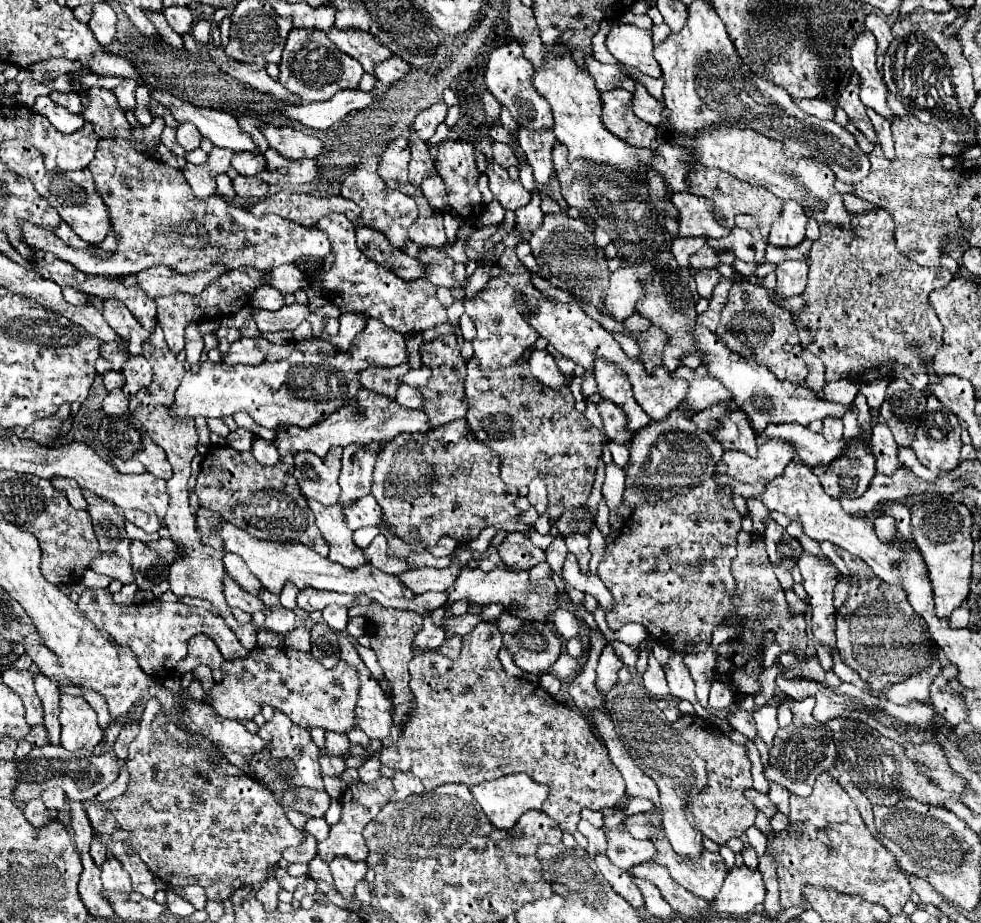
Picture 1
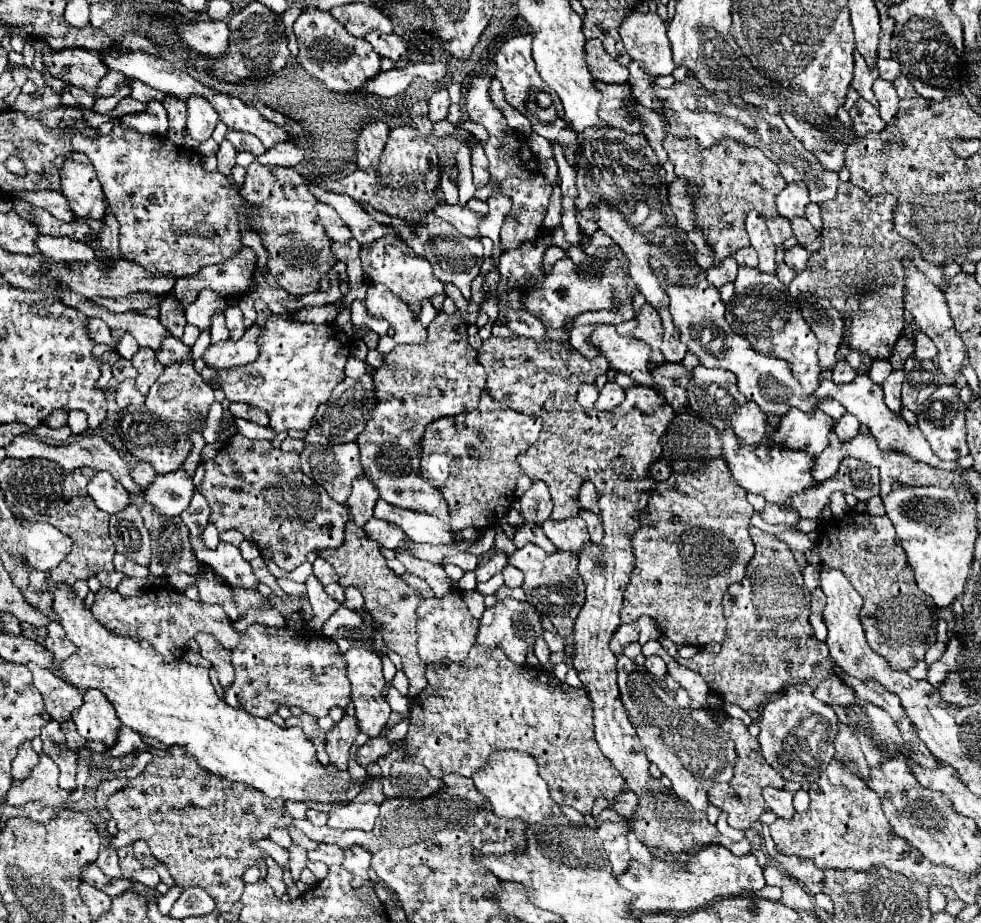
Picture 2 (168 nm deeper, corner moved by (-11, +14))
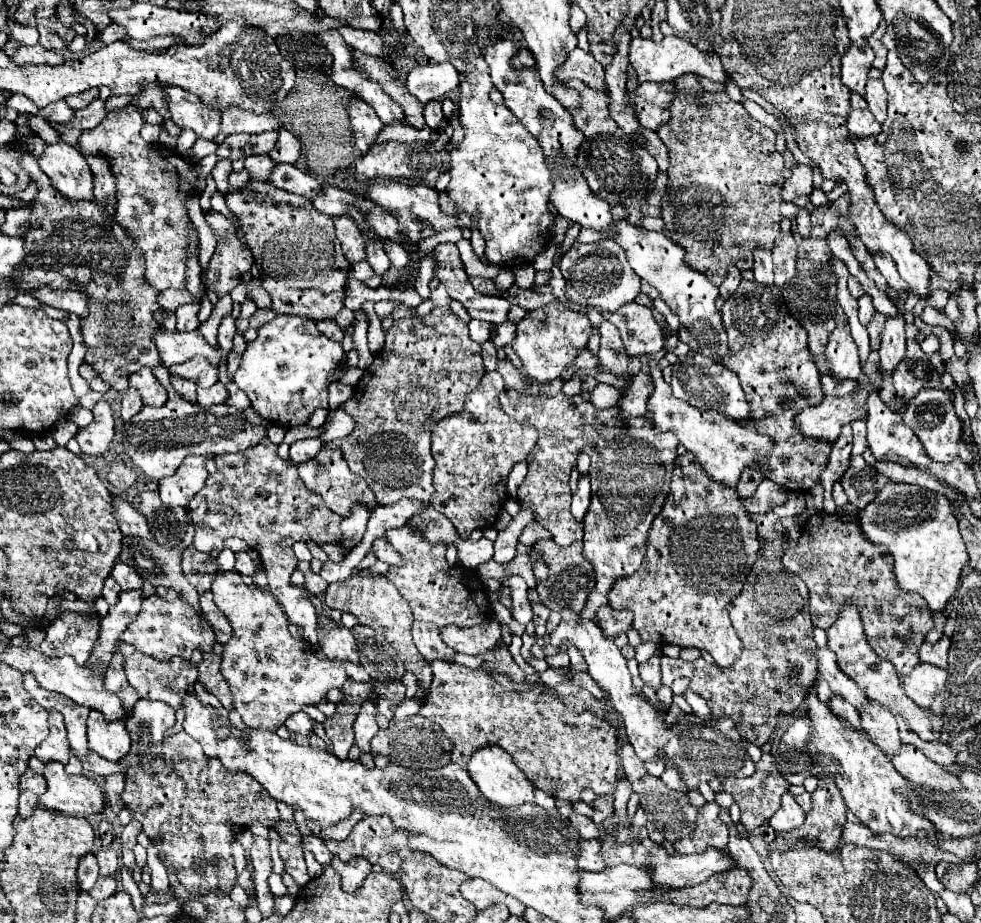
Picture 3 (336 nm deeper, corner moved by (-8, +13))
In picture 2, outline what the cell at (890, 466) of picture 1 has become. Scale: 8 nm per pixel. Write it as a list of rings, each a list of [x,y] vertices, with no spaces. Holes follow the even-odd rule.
[[[892,371],[892,375],[890,375],[890,377],[884,381],[884,385],[882,385],[884,401],[886,401],[886,405],[888,405],[896,415],[902,413],[902,397],[900,397],[902,381],[904,381],[904,373],[902,373],[902,371]]]

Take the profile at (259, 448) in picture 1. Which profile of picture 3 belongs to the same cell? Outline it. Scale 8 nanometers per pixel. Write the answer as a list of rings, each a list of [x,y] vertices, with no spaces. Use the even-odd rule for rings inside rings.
[[[319,438],[297,440],[295,444],[291,444],[291,460],[293,460],[295,464],[309,462],[311,458],[315,458],[315,454],[319,454],[321,446],[323,446],[323,440],[319,440]]]

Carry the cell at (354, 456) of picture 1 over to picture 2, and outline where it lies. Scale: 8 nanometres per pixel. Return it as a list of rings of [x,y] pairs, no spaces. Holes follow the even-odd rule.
[[[366,475],[356,477],[352,485],[352,495],[348,497],[348,505],[356,525],[364,525],[372,517],[376,499],[378,499],[378,489],[374,489],[372,481]]]

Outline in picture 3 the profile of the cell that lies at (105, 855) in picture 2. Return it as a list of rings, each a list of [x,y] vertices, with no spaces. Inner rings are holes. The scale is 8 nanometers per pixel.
[[[109,876],[109,878],[99,878],[95,882],[95,886],[89,890],[89,894],[95,898],[95,900],[105,900],[109,898],[111,894],[117,892],[117,880],[115,876]]]

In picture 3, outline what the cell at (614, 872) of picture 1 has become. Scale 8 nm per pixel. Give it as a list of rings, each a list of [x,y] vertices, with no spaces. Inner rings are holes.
[[[579,840],[577,866],[579,866],[579,870],[589,870],[589,872],[597,872],[597,870],[605,868],[597,840]]]

